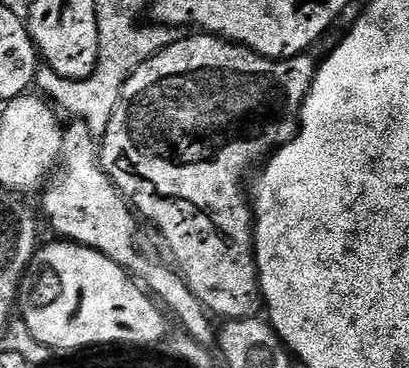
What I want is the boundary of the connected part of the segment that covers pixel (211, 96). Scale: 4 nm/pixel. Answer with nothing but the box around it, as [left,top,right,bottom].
[99,35,319,320]

